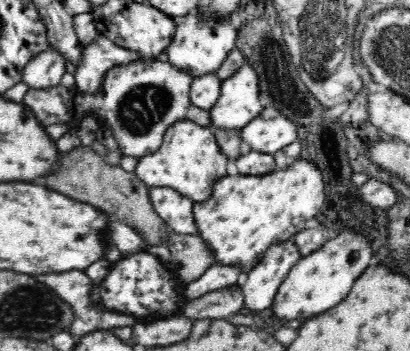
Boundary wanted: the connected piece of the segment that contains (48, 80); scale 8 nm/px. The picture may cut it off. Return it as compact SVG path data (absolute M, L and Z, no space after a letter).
M48 47L26 64L22 81L30 89L48 89L60 84L66 71L65 57L56 48Z

